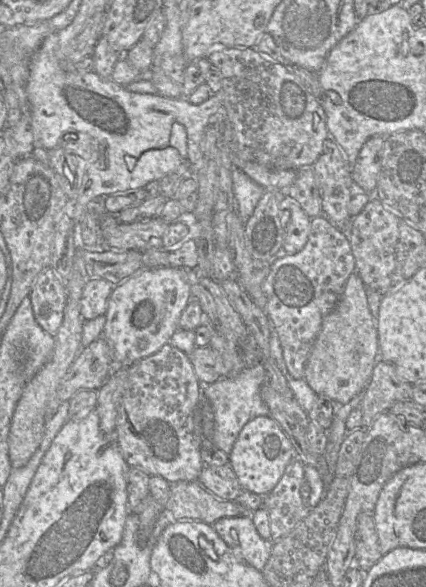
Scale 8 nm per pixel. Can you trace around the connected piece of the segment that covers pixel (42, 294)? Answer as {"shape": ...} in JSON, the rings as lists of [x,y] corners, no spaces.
{"shape":[[[47,267],[36,277],[28,296],[36,322],[49,335],[55,336],[63,320],[67,299],[64,282]]]}

